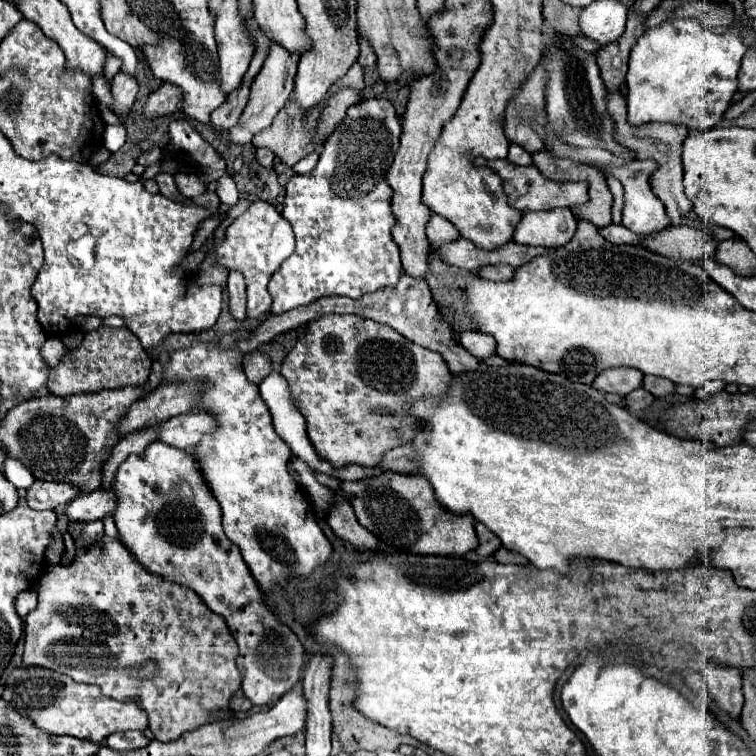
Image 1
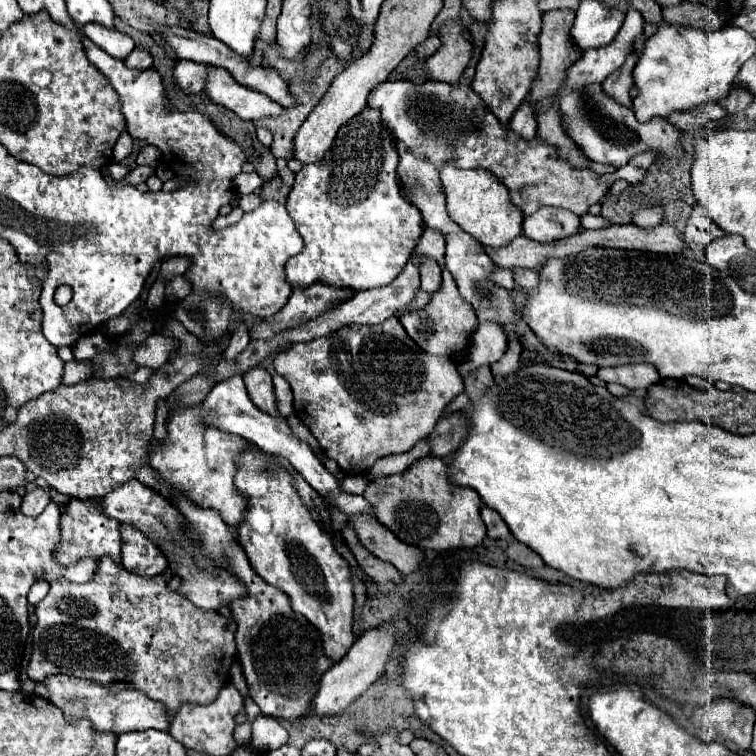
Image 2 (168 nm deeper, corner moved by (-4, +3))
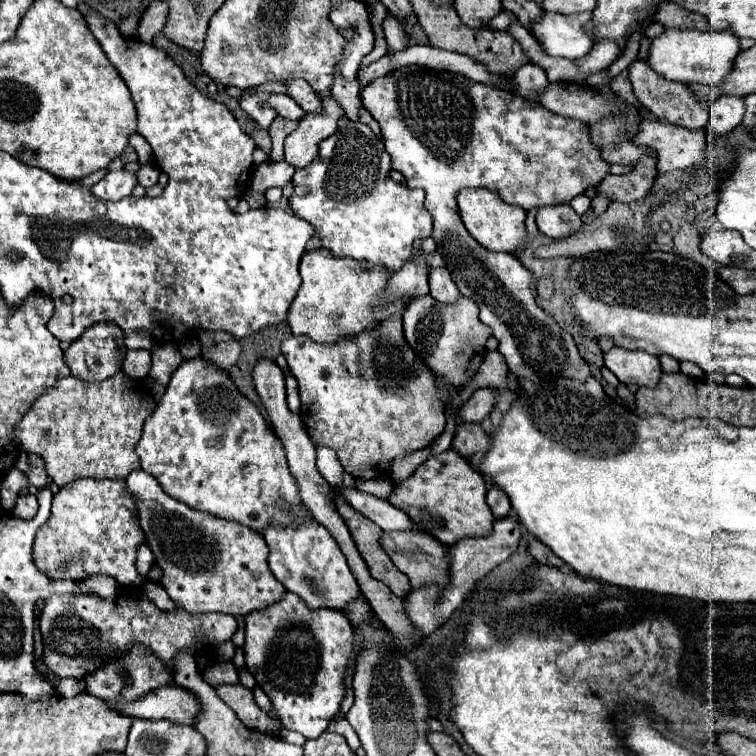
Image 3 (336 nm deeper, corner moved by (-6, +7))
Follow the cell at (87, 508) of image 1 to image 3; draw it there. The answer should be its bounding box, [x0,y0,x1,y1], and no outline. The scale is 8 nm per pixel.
[126,470,286,616]

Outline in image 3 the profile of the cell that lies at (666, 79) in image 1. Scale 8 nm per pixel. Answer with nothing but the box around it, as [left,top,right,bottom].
[648,30,740,84]

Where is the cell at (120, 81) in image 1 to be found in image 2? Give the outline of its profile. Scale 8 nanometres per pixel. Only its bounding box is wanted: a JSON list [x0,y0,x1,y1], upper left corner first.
[124,48,152,70]

